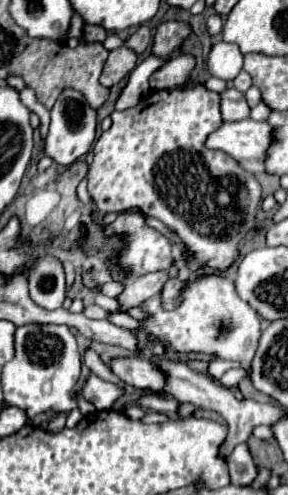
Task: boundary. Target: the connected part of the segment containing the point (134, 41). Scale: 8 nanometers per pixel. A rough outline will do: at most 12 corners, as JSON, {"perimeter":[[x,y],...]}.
{"perimeter":[[146,24],[126,40],[132,52],[142,54],[152,42]]}

